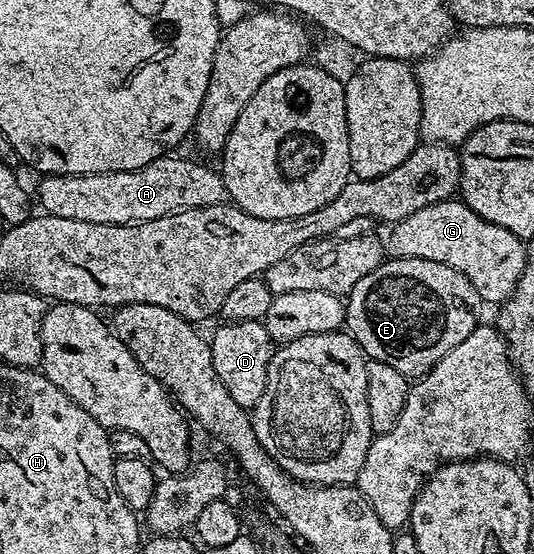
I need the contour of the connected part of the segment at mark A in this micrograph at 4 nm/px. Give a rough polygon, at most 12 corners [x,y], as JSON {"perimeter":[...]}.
{"perimeter":[[161,155],[131,171],[42,175],[36,203],[124,225],[221,207],[221,174]]}

